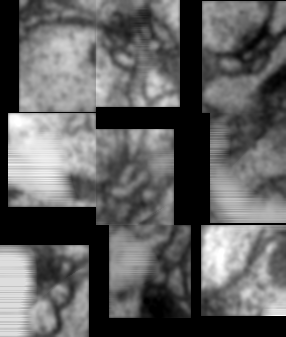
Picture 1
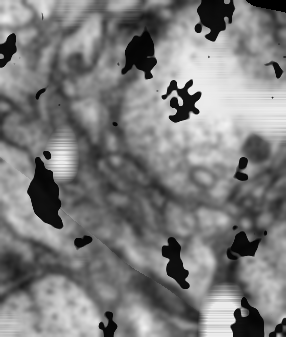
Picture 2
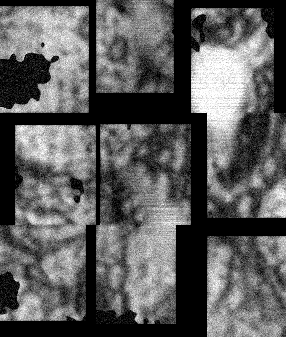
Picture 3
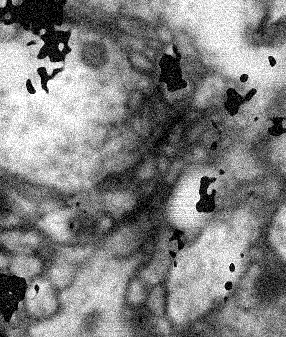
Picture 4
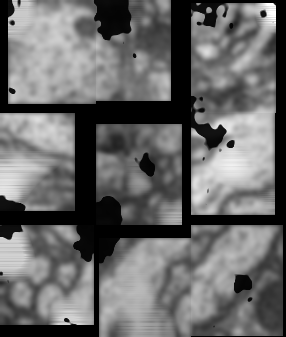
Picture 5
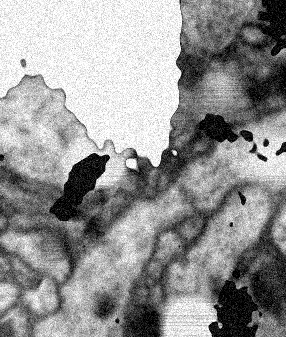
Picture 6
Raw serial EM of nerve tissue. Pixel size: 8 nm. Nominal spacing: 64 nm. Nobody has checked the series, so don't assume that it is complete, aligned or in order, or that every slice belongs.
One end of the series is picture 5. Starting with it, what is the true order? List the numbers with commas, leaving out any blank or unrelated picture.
5, 6, 1, 4, 2, 3

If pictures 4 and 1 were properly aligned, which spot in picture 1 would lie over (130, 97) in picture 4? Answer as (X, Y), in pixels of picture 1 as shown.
(112, 93)

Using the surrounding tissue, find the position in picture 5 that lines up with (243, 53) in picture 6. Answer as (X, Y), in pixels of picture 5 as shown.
(198, 69)

